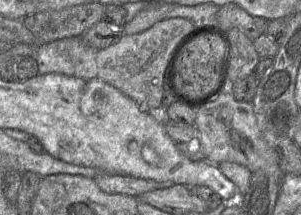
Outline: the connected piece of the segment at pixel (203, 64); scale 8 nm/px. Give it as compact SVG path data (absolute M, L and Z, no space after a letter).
M201 34L190 41L180 52L173 73L174 91L192 103L205 103L212 99L220 88L225 72L224 43L214 34Z

